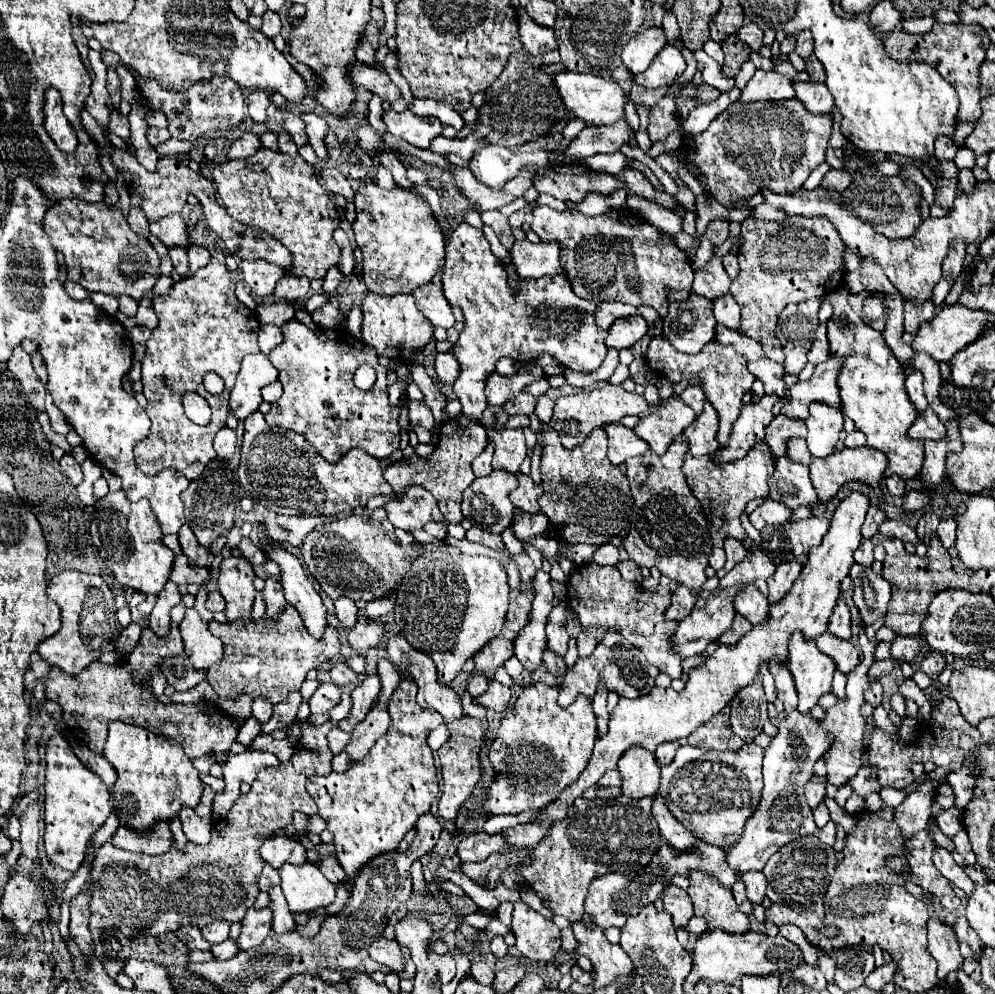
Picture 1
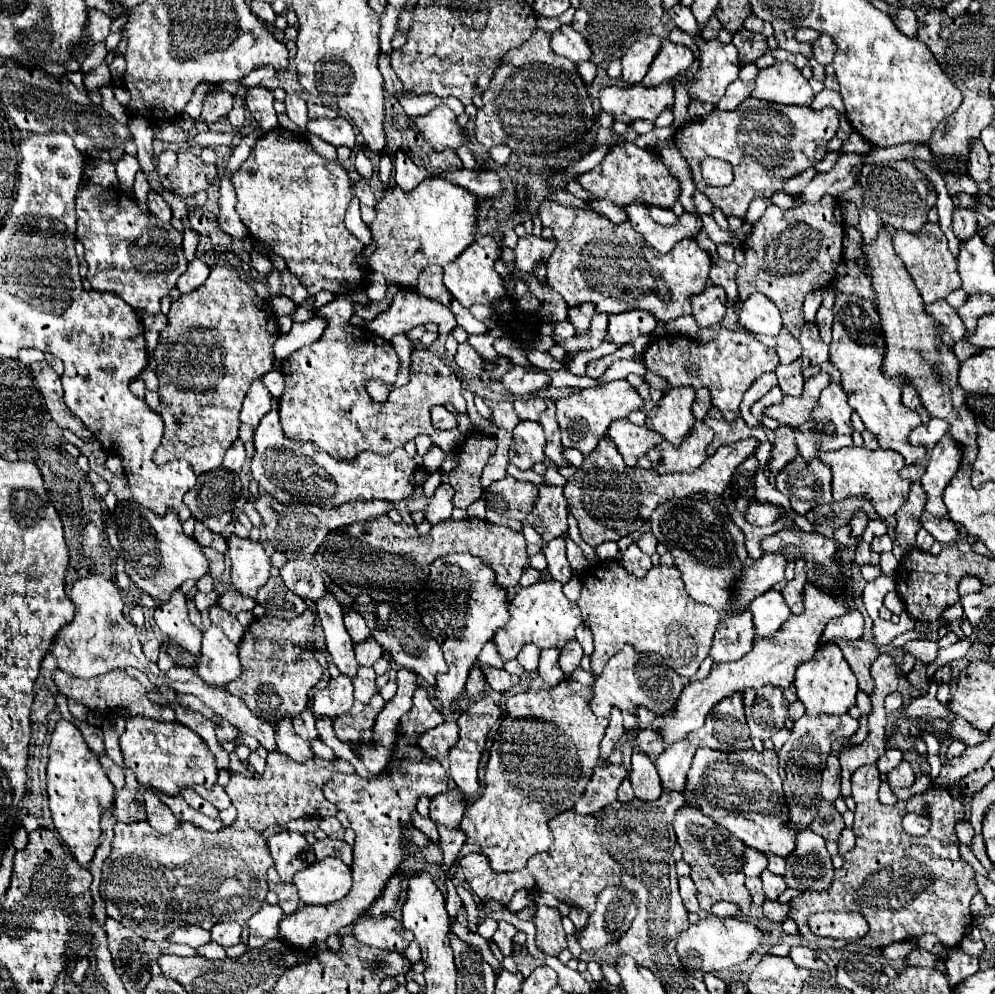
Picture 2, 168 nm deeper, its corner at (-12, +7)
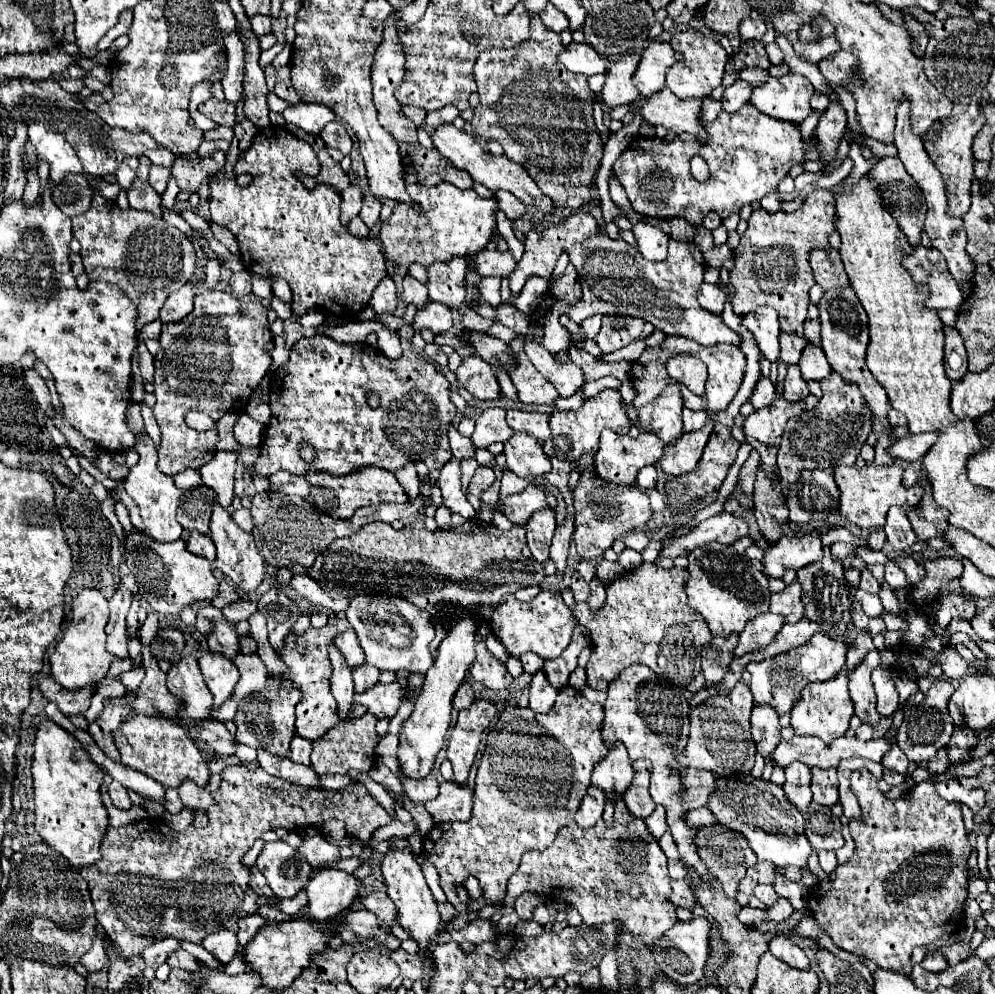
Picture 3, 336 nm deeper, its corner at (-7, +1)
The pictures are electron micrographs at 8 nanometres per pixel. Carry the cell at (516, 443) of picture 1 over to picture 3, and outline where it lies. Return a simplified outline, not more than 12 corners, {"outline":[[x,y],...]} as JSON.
{"outline":[[525,433],[505,443],[507,469],[519,477],[541,477],[551,461]]}

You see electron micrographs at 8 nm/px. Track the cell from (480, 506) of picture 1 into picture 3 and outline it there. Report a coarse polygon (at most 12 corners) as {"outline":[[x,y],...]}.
{"outline":[[537,485],[505,499],[511,523],[527,523],[547,509],[545,491]]}

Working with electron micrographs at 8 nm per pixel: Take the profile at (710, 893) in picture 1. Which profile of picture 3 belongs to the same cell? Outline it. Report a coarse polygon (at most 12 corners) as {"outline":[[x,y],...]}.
{"outline":[[699,827],[699,855],[729,897],[757,855],[737,831]]}

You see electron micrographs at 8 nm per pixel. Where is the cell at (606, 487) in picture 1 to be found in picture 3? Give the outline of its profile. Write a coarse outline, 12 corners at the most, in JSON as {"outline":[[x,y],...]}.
{"outline":[[595,469],[573,489],[573,541],[585,561],[643,529],[649,497]]}

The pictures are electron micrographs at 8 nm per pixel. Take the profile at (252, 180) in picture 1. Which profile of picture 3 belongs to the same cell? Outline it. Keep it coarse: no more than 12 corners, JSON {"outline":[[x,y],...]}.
{"outline":[[259,131],[211,183],[211,221],[249,272],[279,275],[293,313],[339,317],[387,277],[373,237],[307,189],[309,143]]}

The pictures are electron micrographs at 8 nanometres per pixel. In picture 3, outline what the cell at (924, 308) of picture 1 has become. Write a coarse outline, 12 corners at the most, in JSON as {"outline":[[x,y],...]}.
{"outline":[[945,327],[945,373],[953,383],[967,373],[963,339]]}

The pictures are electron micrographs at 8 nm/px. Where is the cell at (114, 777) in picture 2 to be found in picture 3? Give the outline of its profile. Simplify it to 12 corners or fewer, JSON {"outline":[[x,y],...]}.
{"outline":[[111,781],[107,787],[111,803],[117,809],[133,805],[127,789],[121,783]]}

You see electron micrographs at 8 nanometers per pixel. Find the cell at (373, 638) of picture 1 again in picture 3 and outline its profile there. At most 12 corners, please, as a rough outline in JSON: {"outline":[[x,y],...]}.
{"outline":[[369,665],[353,669],[355,693],[379,681],[379,671]]}

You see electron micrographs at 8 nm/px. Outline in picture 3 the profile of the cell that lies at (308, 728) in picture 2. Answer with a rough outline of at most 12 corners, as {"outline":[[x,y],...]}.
{"outline":[[299,735],[291,743],[289,759],[311,765],[311,743]]}

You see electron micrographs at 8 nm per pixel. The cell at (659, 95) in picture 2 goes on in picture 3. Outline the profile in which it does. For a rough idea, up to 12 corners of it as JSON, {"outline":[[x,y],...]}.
{"outline":[[665,87],[641,107],[649,125],[709,143],[701,99],[677,99]]}

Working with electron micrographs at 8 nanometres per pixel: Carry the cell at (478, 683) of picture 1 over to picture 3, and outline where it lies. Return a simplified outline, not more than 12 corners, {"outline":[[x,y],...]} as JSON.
{"outline":[[465,683],[453,695],[457,711],[473,703],[473,689]]}

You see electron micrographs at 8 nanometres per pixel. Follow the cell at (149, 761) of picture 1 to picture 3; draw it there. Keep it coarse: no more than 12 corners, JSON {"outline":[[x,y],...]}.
{"outline":[[133,715],[113,739],[123,765],[163,787],[211,777],[179,723]]}

